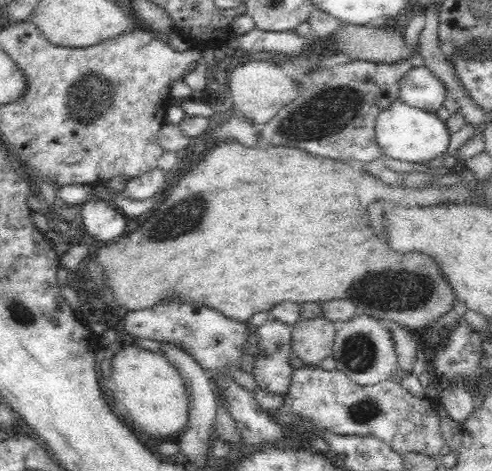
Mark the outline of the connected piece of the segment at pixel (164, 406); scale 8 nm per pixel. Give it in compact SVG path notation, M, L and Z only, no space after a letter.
M138 344L124 346L114 354L112 360L112 401L118 404L120 410L124 407L138 424L144 434L160 438L160 442L169 436L185 430L189 419L189 399L185 388L184 380L179 372L174 369L170 361L163 353L154 353L139 347Z

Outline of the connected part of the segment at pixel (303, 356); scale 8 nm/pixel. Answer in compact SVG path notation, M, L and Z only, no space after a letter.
M324 316L310 320L301 318L290 328L290 348L306 366L318 366L331 356L336 334L334 321Z

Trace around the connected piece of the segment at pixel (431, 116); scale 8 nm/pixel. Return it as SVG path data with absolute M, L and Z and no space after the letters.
M400 98L385 108L375 122L376 142L381 148L383 158L407 160L408 162L428 162L440 156L448 148L450 135L446 123L436 117L436 113L414 108Z

